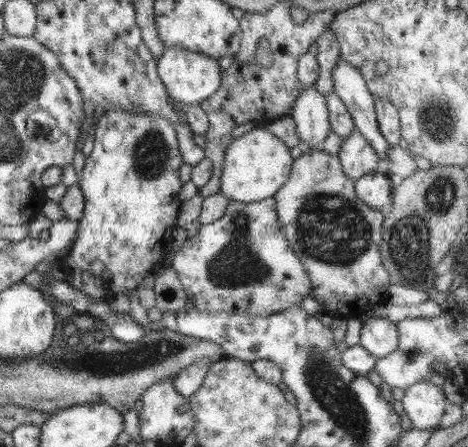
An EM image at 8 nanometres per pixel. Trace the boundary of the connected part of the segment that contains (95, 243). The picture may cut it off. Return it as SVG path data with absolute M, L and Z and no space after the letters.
M118 108L117 110L107 110L105 113L100 113L98 118L97 118L97 123L96 123L96 131L95 131L95 140L94 140L94 145L93 145L93 150L91 152L91 155L86 158L84 167L82 168L82 171L79 174L79 179L78 179L78 185L80 186L80 189L82 190L84 199L85 199L85 204L83 207L83 216L78 218L78 231L76 232L76 237L75 237L75 244L73 244L73 248L71 248L71 252L68 252L67 256L63 258L63 260L60 260L59 263L61 265L61 271L63 271L63 274L65 275L65 282L69 283L75 291L83 291L87 297L91 300L105 300L108 301L111 298L113 298L117 293L125 293L126 295L131 295L131 293L137 292L137 287L139 287L139 283L143 282L147 276L149 276L149 273L152 273L154 275L157 275L157 272L159 272L161 269L166 267L166 258L168 257L168 254L170 252L170 249L172 248L174 244L174 238L173 238L173 230L175 230L175 222L177 220L178 214L179 214L179 209L180 206L183 202L182 199L182 186L184 185L181 182L181 179L179 178L179 167L184 163L182 161L182 156L179 150L179 145L178 145L178 137L177 137L177 132L173 130L173 127L171 126L171 123L168 120L165 120L162 116L159 116L158 114L150 114L147 112L125 112L122 108Z

